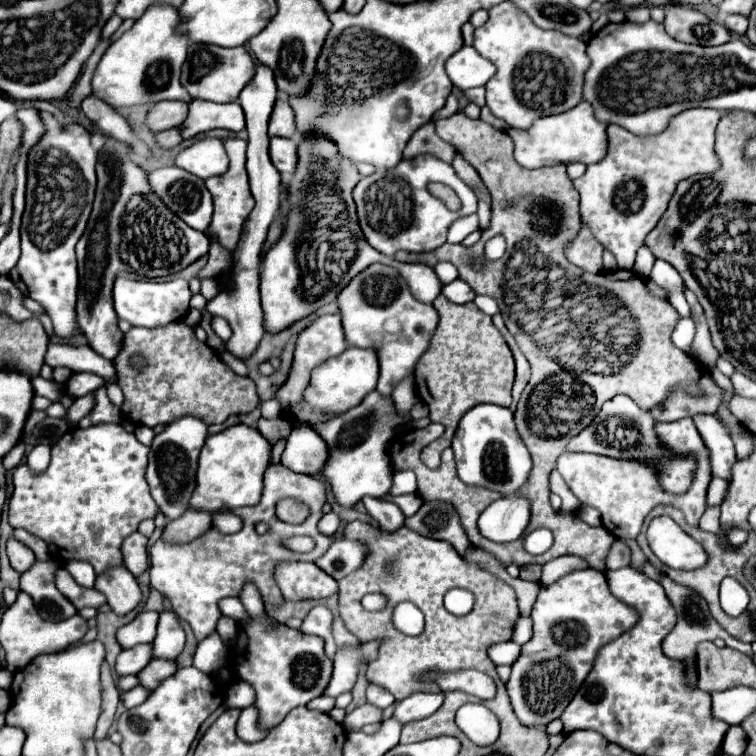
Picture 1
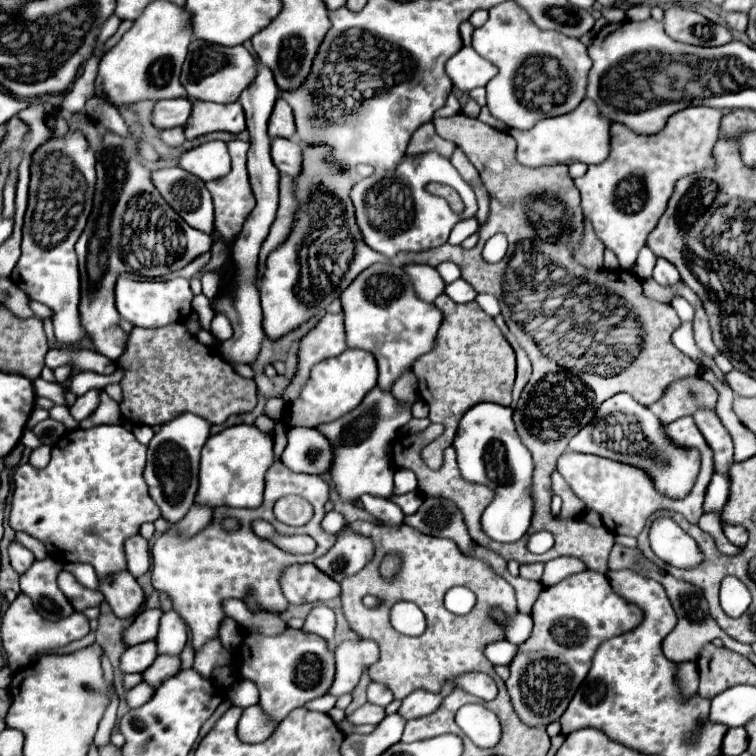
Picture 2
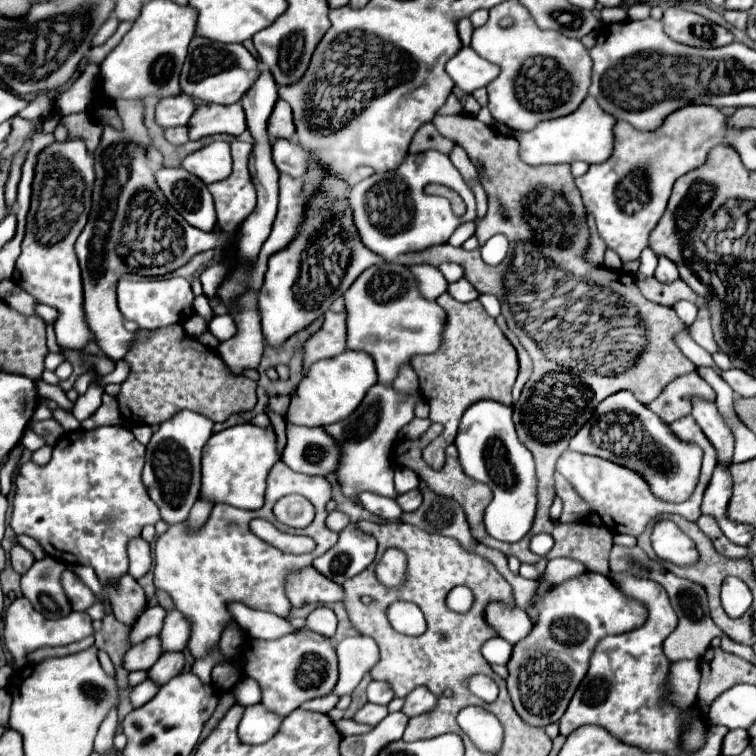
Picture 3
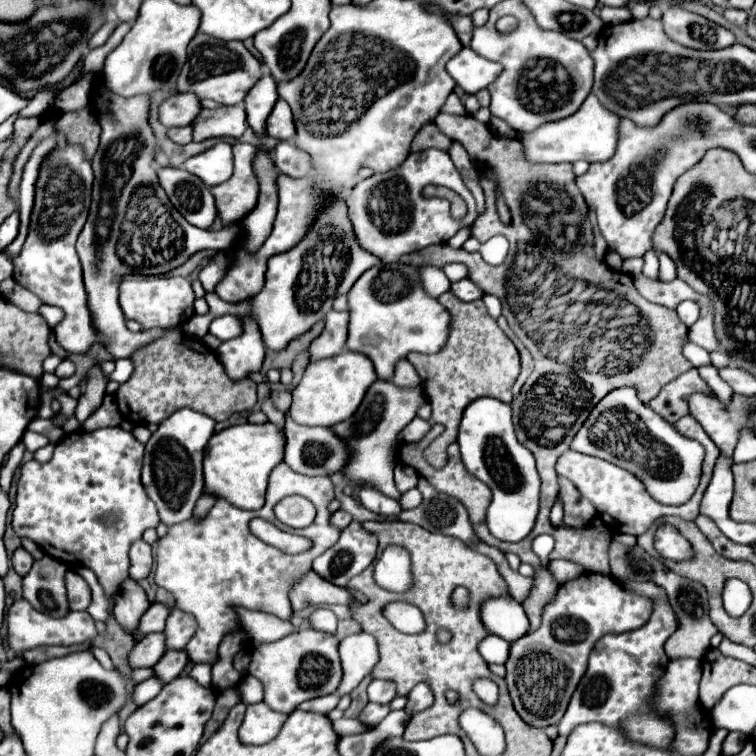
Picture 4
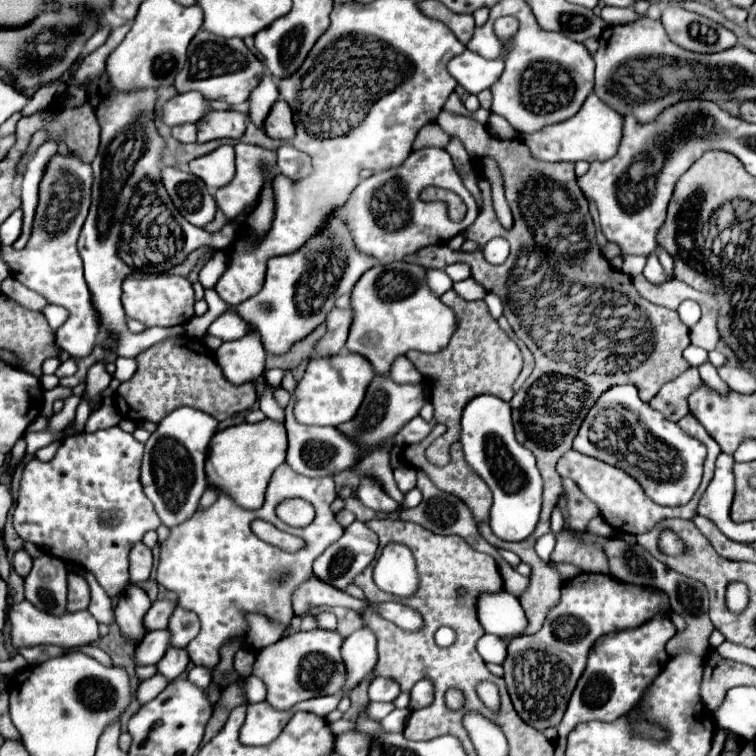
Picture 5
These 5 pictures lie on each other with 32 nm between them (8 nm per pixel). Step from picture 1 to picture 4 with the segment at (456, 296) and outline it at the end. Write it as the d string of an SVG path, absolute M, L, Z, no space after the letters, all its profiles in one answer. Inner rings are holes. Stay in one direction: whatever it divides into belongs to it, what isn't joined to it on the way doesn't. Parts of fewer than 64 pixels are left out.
M464 278L464 280L460 280L460 282L454 282L454 284L452 284L452 292L454 292L460 300L464 300L464 302L478 300L478 298L484 296L484 292L482 292L472 280L468 280L468 278Z

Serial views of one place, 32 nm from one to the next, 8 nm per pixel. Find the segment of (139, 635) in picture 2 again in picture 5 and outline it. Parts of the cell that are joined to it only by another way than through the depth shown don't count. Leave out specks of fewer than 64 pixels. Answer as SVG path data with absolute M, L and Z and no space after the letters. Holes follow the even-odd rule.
M158 600L152 604L152 608L148 610L146 618L144 618L144 624L148 630L156 630L156 628L166 628L168 626L168 620L174 612L178 604L172 602L172 600Z

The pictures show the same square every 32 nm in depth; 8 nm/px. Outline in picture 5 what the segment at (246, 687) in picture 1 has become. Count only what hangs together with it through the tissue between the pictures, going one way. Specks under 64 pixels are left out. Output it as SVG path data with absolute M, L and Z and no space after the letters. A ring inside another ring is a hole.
M250 676L246 680L246 696L248 696L250 702L266 700L266 686L264 686L264 682L260 678L256 678L256 676Z

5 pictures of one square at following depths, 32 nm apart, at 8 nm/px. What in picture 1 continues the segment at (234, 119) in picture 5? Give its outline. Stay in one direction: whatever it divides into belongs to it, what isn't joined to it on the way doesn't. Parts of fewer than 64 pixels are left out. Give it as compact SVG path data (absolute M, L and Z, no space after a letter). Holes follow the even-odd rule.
M192 100L188 120L180 126L184 138L194 138L196 134L208 130L230 130L240 132L244 128L244 112L238 102L212 104L206 100Z

